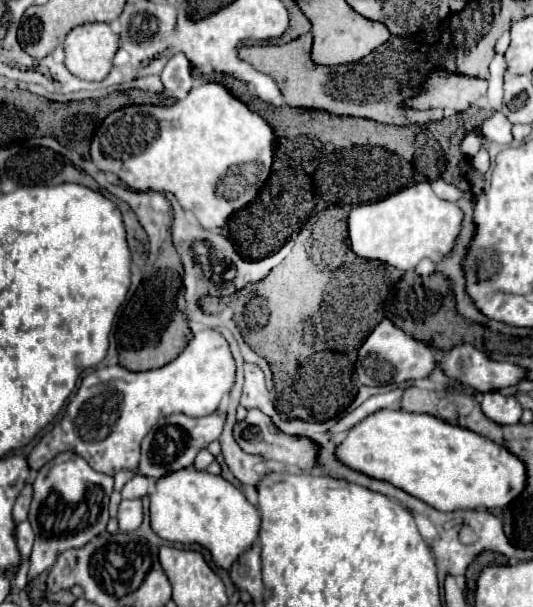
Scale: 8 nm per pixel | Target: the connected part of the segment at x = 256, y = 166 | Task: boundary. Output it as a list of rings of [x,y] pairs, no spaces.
[[[196,79],[194,84],[198,87],[170,107],[128,105],[110,113],[92,137],[90,157],[100,171],[118,175],[118,179],[134,191],[154,189],[172,193],[186,211],[194,213],[204,229],[216,229],[222,227],[236,209],[248,205],[268,179],[274,155],[274,133],[258,113],[250,111],[222,85],[207,82]]]

